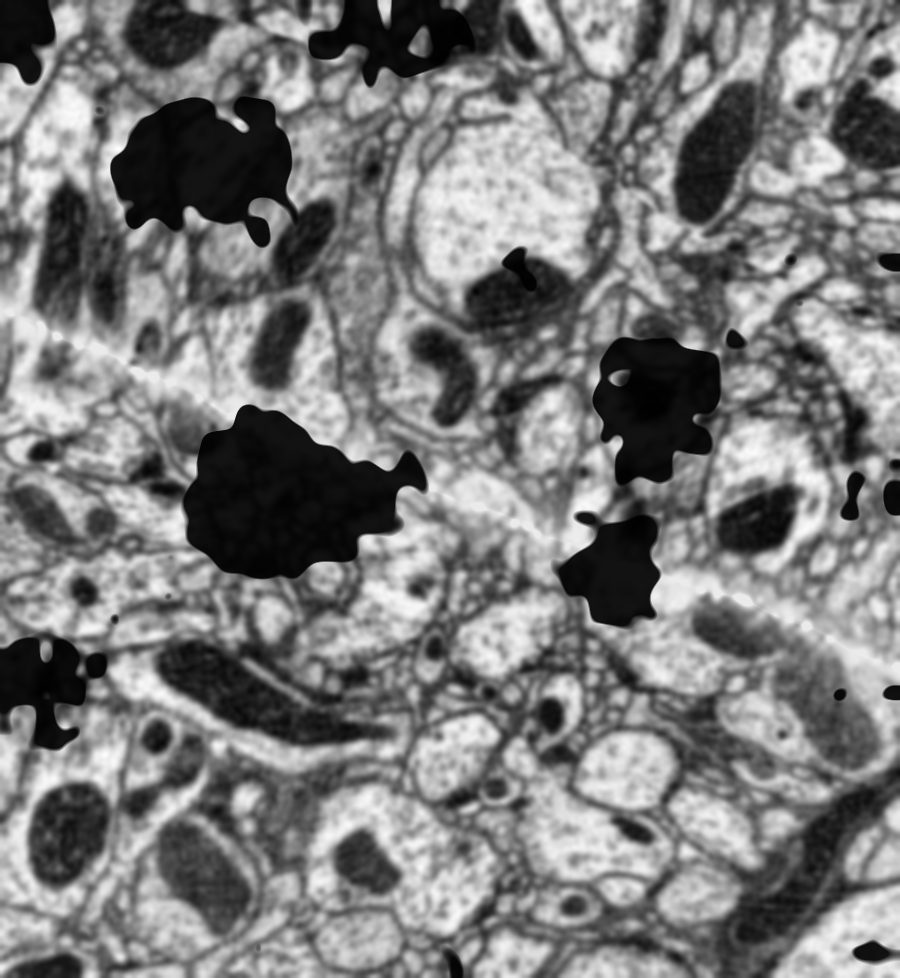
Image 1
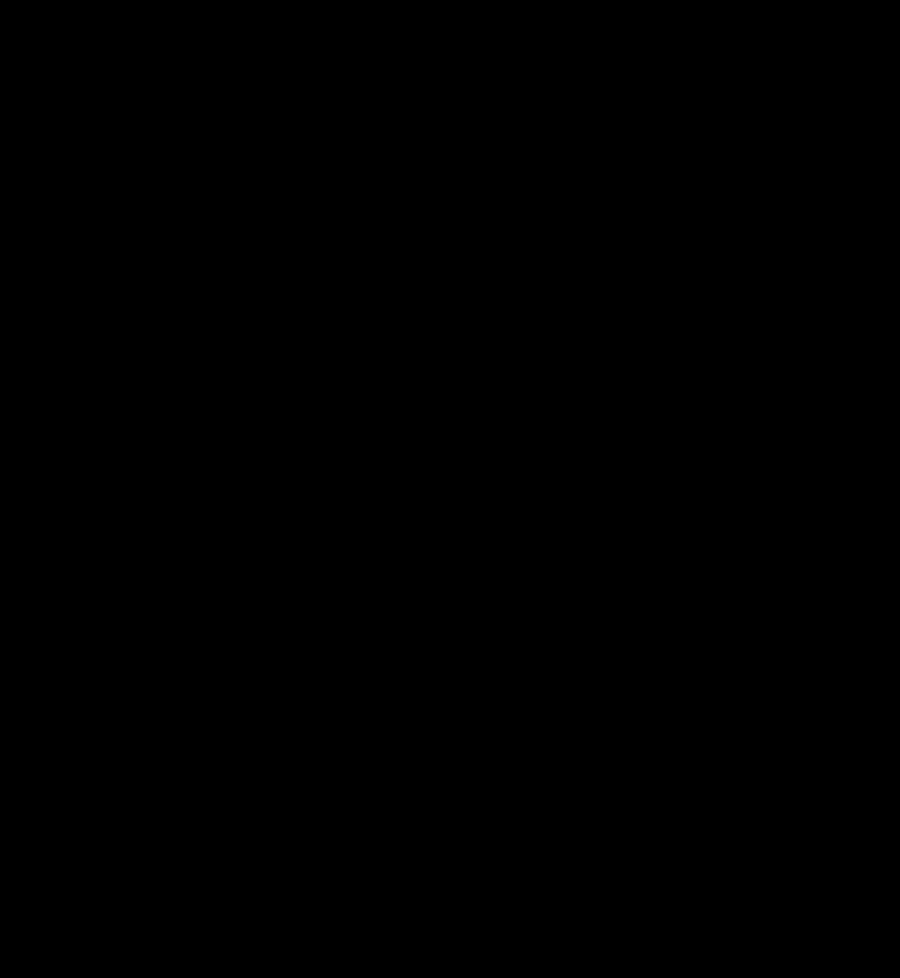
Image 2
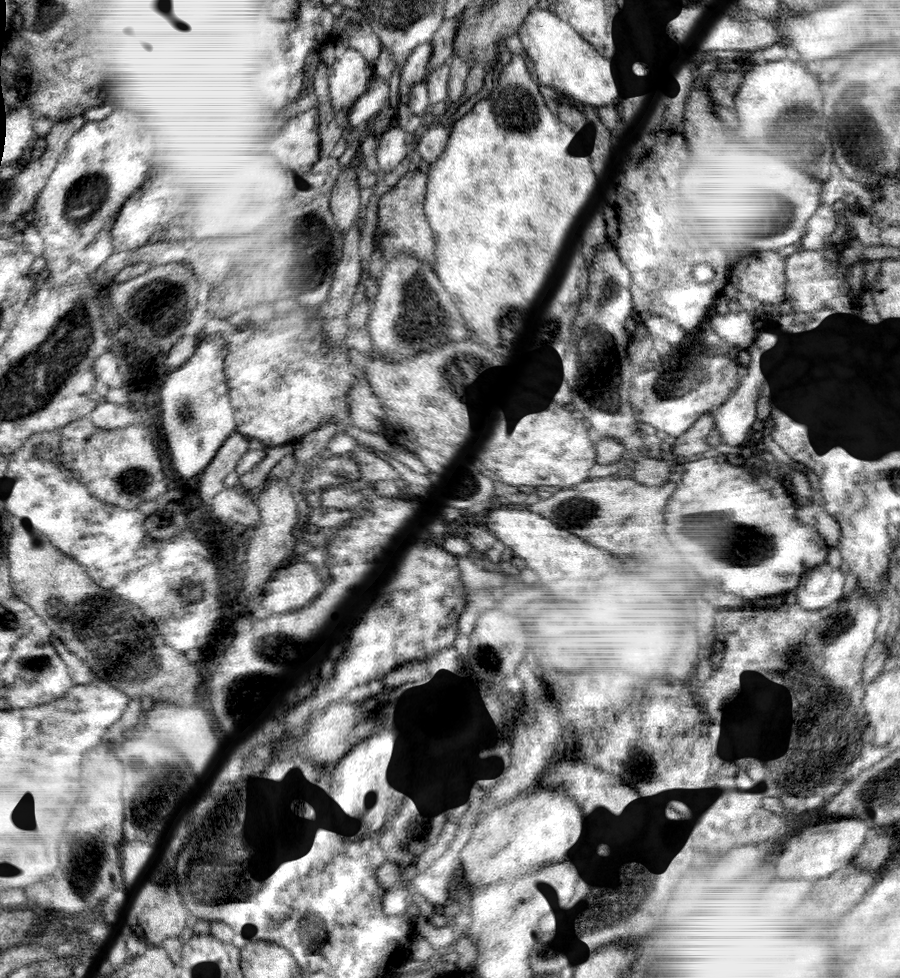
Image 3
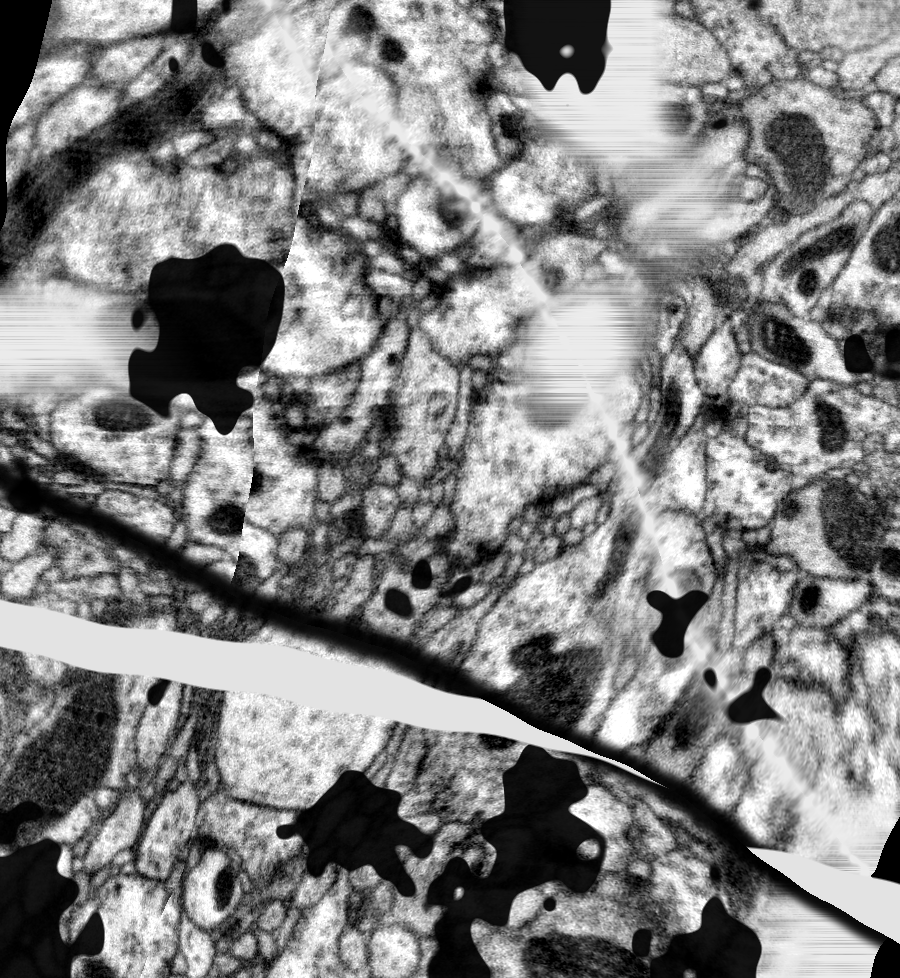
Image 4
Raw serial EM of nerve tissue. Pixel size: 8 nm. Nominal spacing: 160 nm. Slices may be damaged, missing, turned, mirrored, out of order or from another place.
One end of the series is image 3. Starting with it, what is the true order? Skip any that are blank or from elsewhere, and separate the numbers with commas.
3, 1, 4

